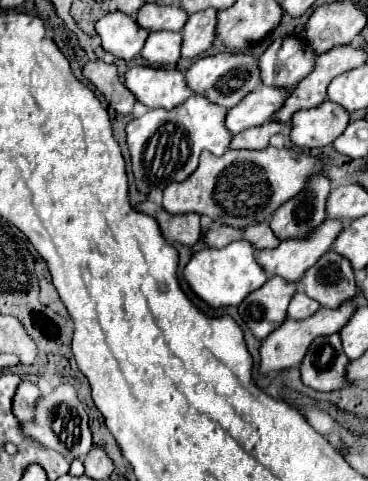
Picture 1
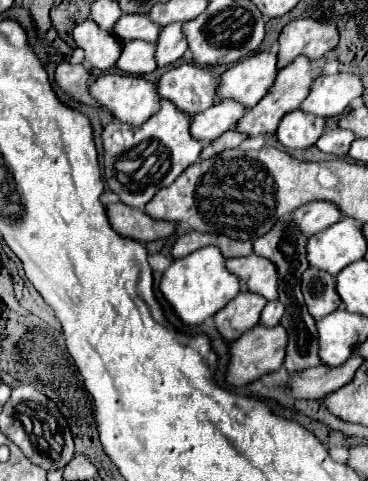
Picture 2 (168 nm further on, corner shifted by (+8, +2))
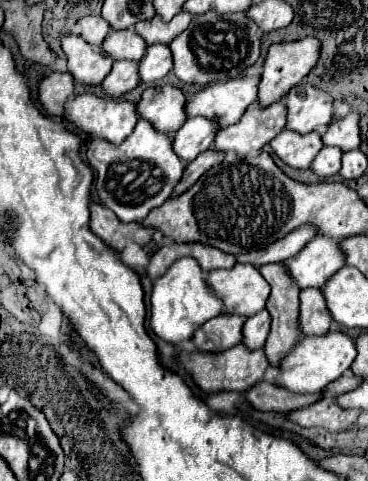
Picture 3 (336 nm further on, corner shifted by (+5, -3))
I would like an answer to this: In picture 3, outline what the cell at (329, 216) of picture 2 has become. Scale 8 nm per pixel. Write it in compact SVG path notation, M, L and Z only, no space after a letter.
M307 223L307 227L299 227L299 231L291 231L283 239L259 249L259 251L239 255L237 259L239 259L239 263L251 261L251 265L255 265L255 267L259 267L263 263L279 263L279 261L295 257L313 237L315 237L315 227L311 227Z

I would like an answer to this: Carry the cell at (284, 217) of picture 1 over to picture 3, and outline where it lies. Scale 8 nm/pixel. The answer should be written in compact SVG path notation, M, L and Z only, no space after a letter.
M269 263L259 267L261 275L265 277L265 281L271 285L271 295L267 301L267 311L271 313L271 333L267 337L265 343L265 351L269 357L269 363L273 367L279 367L279 363L283 361L283 355L287 355L287 351L291 351L291 347L295 347L295 343L299 343L303 339L303 333L299 331L299 287L295 287L295 283L291 283L291 275L287 275L287 271L283 271L283 263Z

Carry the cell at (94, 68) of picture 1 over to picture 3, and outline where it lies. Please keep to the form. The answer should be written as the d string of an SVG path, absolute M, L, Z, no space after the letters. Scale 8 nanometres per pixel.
M51 73L39 83L39 99L47 115L63 115L67 99L73 97L75 79L71 73Z

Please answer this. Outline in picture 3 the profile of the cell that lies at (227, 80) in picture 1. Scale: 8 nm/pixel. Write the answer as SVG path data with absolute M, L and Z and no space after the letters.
M149 87L137 103L137 113L151 121L157 131L171 135L187 121L187 115L183 115L183 103L187 103L187 97L179 87Z

